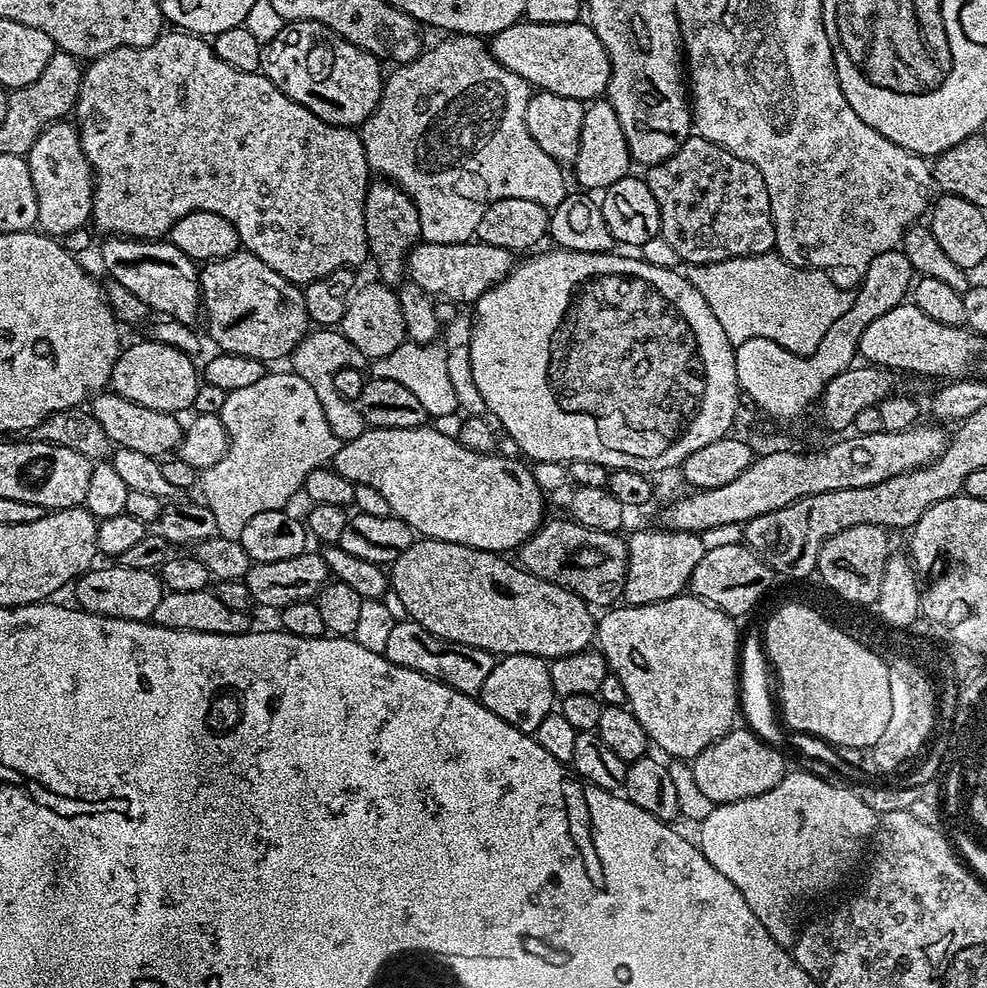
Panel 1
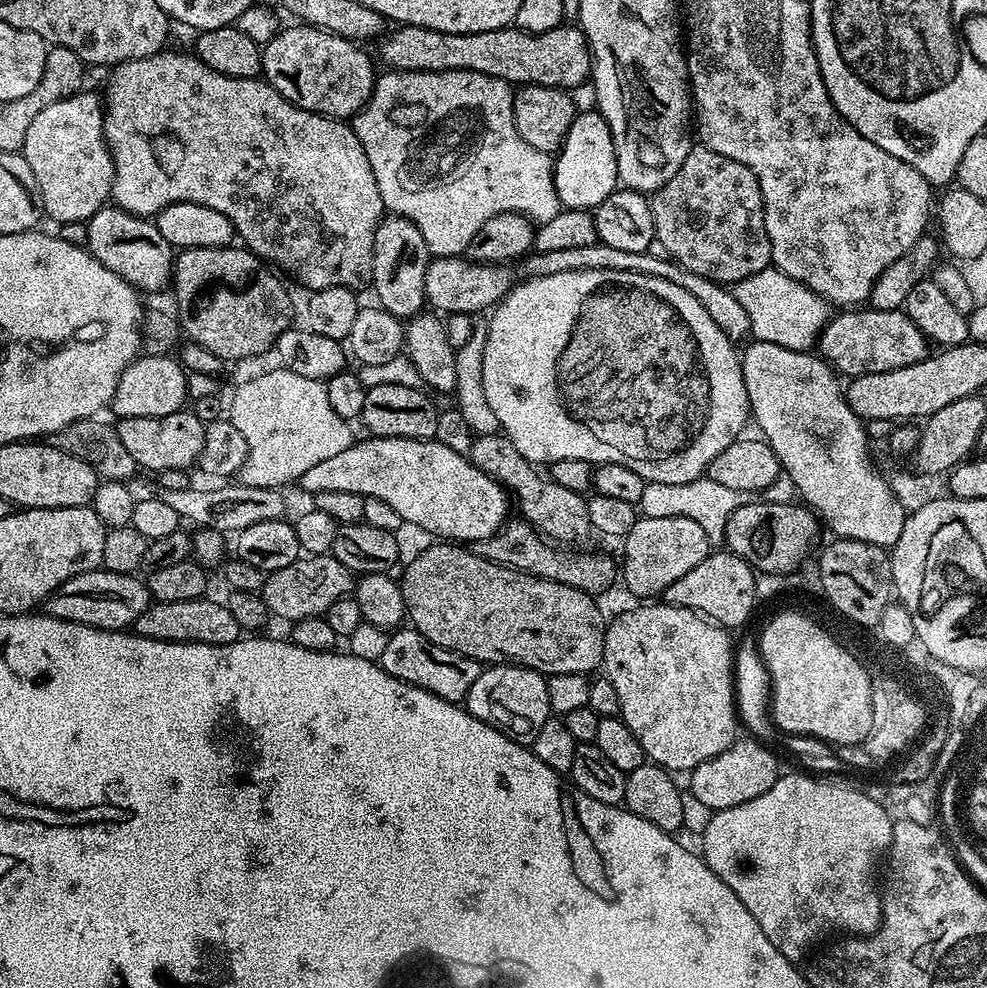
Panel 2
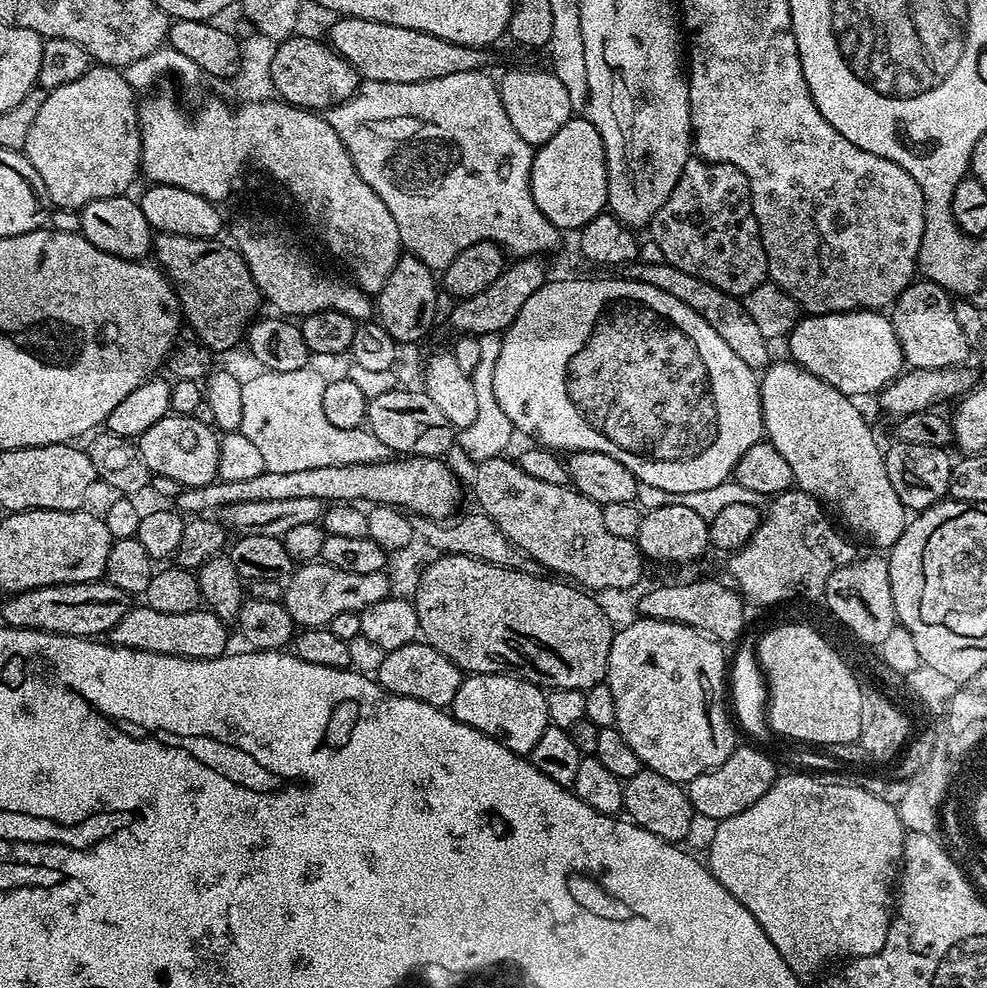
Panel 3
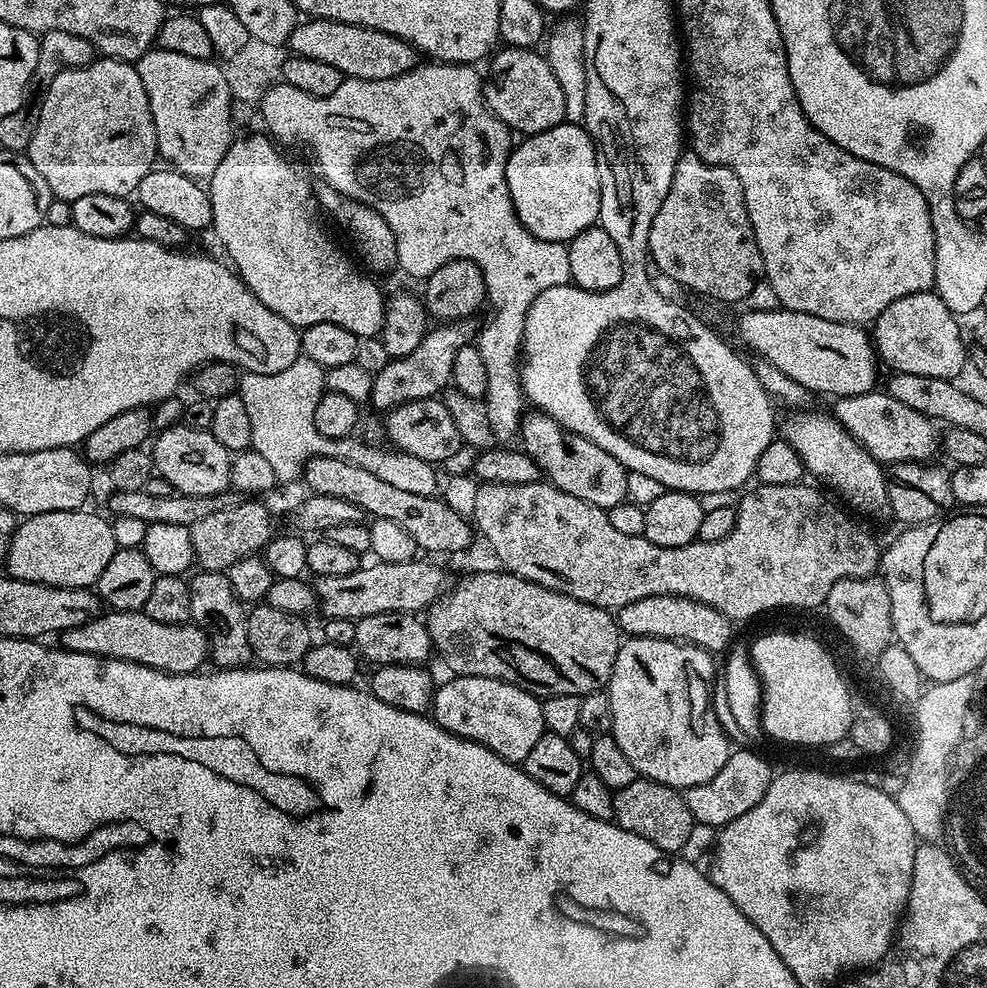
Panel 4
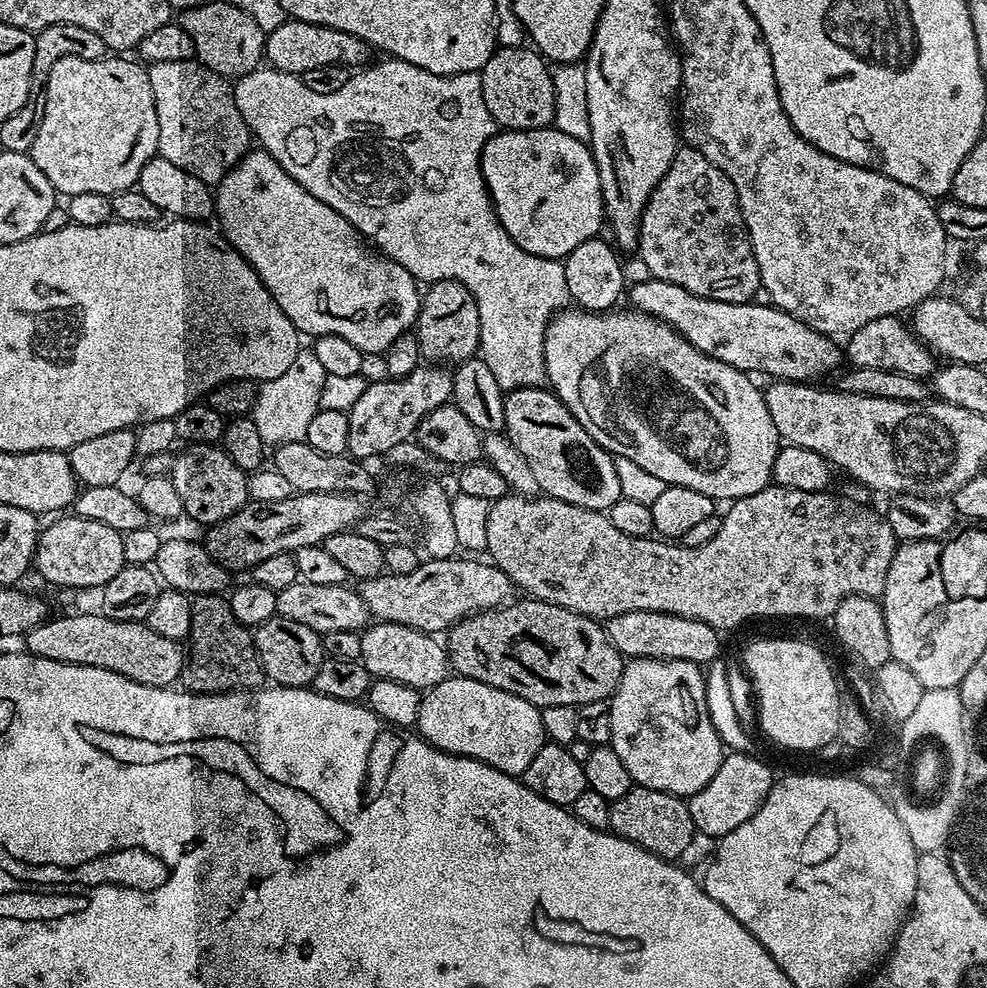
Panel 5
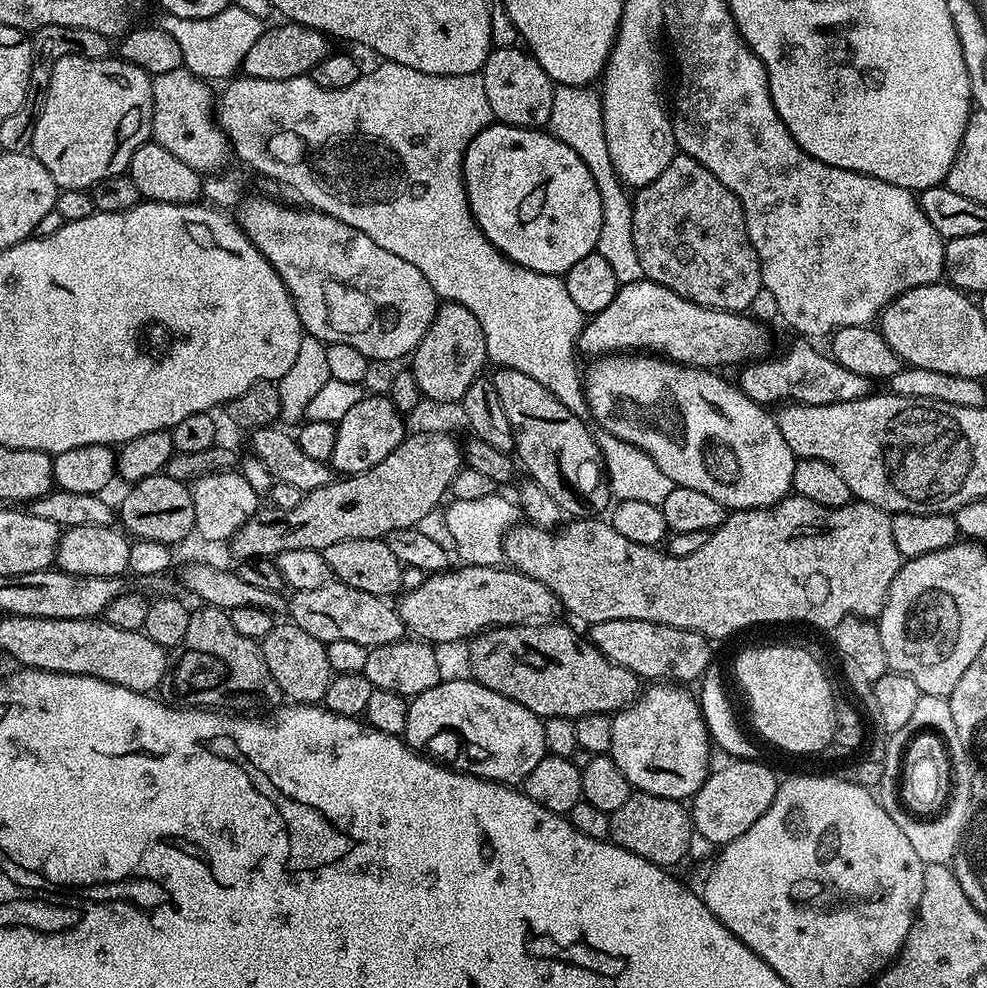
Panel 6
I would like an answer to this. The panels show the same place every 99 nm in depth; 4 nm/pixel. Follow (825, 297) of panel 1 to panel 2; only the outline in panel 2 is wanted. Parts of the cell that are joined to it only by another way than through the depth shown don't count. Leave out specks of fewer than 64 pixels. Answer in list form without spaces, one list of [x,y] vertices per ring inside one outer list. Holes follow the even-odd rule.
[[[769,266],[734,285],[735,296],[752,323],[751,335],[795,352],[809,351],[819,341],[820,331],[830,319],[830,305],[802,282]],[[829,311],[829,312],[828,312]],[[812,344],[812,345],[811,345]]]

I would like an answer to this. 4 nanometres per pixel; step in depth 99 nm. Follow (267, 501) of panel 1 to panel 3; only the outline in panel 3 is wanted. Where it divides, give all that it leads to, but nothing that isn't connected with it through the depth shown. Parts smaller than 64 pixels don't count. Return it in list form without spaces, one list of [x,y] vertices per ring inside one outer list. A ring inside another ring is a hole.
[[[315,366],[307,368],[285,368],[283,370],[260,370],[257,376],[242,383],[242,422],[238,431],[246,434],[254,447],[262,454],[265,469],[278,474],[290,474],[294,470],[312,470],[314,466],[336,466],[361,463],[360,428],[342,430],[333,426],[322,411],[322,390],[326,383]]]

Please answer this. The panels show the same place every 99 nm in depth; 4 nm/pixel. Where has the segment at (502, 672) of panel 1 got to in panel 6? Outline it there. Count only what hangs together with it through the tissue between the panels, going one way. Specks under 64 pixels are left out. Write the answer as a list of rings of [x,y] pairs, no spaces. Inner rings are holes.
[[[444,678],[430,690],[422,690],[422,694],[411,697],[406,714],[406,730],[402,733],[404,743],[415,752],[423,753],[428,750],[424,748],[430,747],[439,736],[440,752],[445,756],[443,759],[445,761],[453,759],[448,762],[455,771],[466,772],[480,780],[493,780],[496,784],[519,785],[546,755],[544,720],[526,710],[526,706],[482,686],[471,678],[465,680]]]

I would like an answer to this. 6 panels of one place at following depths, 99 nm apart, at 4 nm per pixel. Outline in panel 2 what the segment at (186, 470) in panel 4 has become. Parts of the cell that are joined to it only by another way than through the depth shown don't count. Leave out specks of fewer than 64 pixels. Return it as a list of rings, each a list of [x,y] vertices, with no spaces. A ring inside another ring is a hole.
[[[181,410],[165,416],[139,416],[126,418],[115,425],[122,446],[141,469],[149,468],[152,474],[162,470],[191,469],[199,461],[204,441],[205,421],[199,420],[190,410]]]

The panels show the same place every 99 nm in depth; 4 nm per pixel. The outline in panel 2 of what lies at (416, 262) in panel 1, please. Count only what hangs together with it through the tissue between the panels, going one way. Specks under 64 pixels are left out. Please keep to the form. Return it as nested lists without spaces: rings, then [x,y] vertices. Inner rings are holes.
[[[602,243],[590,246],[577,246],[571,250],[533,251],[523,259],[525,277],[545,276],[546,274],[566,274],[570,270],[622,270],[634,274],[646,274],[654,278],[662,278],[666,282],[674,282],[676,288],[681,288],[689,296],[698,298],[698,302],[706,310],[708,318],[716,323],[716,328],[722,330],[729,340],[733,342],[747,341],[752,331],[752,323],[746,315],[746,310],[738,302],[735,293],[725,285],[714,282],[710,278],[702,278],[690,270],[681,268],[675,260],[665,258],[663,255],[655,256],[655,251],[631,252],[630,250],[617,250],[614,246]],[[463,255],[429,259],[428,269],[424,275],[426,282],[424,299],[427,307],[440,314],[454,315],[489,311],[503,300],[505,294],[514,286],[516,277],[514,278],[510,269],[509,265],[503,264],[479,264],[477,260],[469,260]]]

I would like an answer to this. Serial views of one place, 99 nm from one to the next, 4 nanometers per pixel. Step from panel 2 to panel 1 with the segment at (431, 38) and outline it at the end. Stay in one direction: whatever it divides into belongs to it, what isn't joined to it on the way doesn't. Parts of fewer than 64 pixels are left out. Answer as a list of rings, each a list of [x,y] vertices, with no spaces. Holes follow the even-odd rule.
[[[580,20],[561,24],[521,22],[491,37],[490,51],[533,89],[562,94],[562,98],[574,98],[581,102],[599,100],[608,91],[612,67],[606,46],[602,46],[602,38],[598,38],[591,23]]]

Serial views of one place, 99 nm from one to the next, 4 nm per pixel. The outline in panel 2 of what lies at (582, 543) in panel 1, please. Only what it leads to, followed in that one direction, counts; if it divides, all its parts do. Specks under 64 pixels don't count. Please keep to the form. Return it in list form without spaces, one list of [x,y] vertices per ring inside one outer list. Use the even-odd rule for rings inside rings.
[[[516,518],[511,522],[505,523],[504,527],[498,529],[496,533],[490,538],[479,541],[475,545],[474,550],[482,558],[486,558],[495,564],[501,564],[507,568],[513,568],[519,572],[525,572],[531,576],[537,576],[543,580],[550,582],[562,582],[566,586],[574,586],[578,590],[589,594],[597,594],[596,592],[604,592],[612,584],[612,579],[617,579],[618,564],[611,560],[608,556],[603,556],[600,552],[576,552],[580,550],[573,550],[568,546],[557,546],[555,543],[549,542],[545,537],[541,536],[527,520],[523,518]]]

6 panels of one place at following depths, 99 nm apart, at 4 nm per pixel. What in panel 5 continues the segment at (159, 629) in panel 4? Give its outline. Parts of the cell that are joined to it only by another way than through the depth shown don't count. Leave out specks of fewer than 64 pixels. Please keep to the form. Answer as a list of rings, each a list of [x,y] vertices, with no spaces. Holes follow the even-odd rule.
[[[84,612],[81,616],[60,616],[57,620],[49,618],[27,632],[27,640],[27,651],[34,656],[114,670],[114,674],[122,674],[146,686],[167,688],[175,685],[186,667],[186,648],[181,641],[150,630],[147,622],[118,622],[103,614],[96,613],[95,616],[92,612]]]

